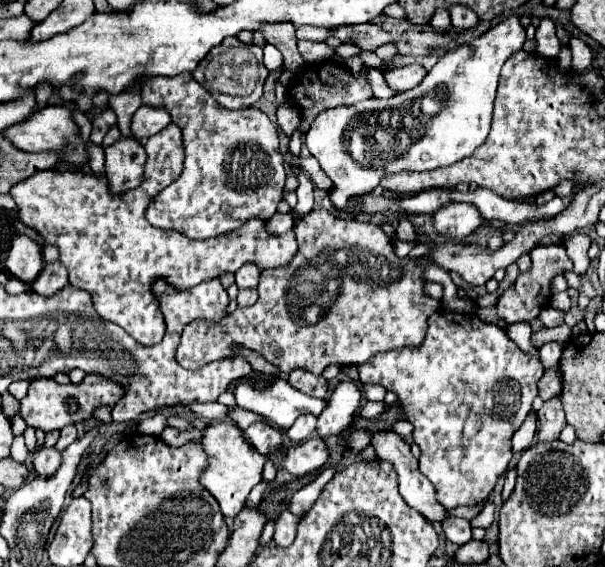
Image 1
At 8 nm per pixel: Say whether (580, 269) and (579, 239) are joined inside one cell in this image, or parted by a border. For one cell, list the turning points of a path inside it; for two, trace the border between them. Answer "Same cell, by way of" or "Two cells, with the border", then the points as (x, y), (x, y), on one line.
Same cell, by way of (578, 254)

